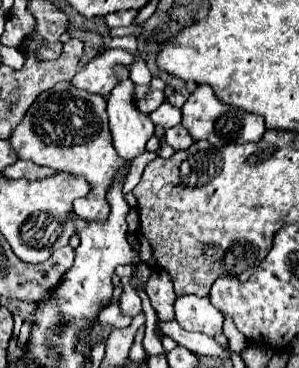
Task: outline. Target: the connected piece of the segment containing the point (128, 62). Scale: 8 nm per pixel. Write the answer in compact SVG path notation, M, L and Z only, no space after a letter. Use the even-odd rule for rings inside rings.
M110 48L102 54L98 54L94 60L90 60L78 74L72 78L72 84L76 88L84 88L94 94L108 96L112 88L118 84L118 74L114 66L126 66L130 68L136 62L136 56L122 48Z

